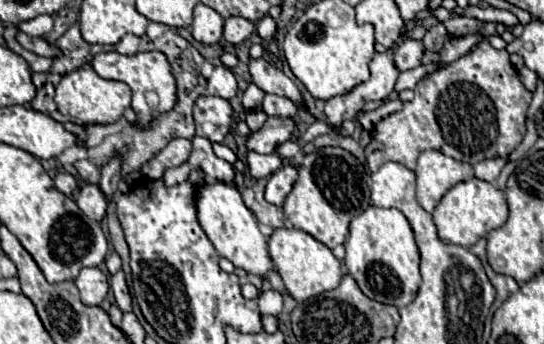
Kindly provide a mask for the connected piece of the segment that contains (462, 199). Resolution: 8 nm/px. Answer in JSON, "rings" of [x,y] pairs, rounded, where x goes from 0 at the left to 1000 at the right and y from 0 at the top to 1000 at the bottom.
{"rings":[[[864,517],[857,529],[838,535],[835,547],[827,547],[816,564],[809,593],[794,616],[794,634],[798,634],[798,651],[805,663],[805,686],[813,703],[864,721],[886,686],[893,686],[901,669],[919,663],[930,645],[934,599],[930,599],[926,558],[919,558],[912,541],[904,541],[890,523],[879,523],[879,517]]]}

